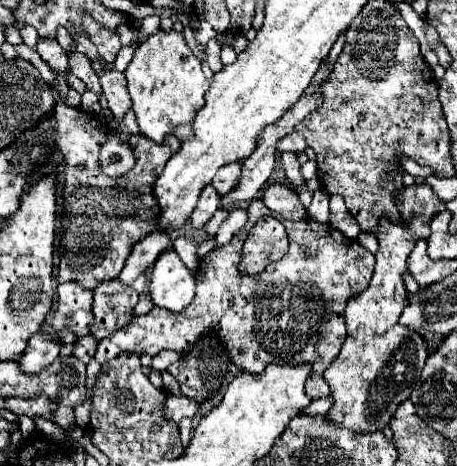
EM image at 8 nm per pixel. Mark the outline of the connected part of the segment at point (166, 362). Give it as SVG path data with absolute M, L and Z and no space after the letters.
M162 350L160 354L156 354L154 356L154 360L152 360L152 368L156 368L156 370L166 370L172 362L176 362L180 358L180 354L178 352L172 352L172 350Z

